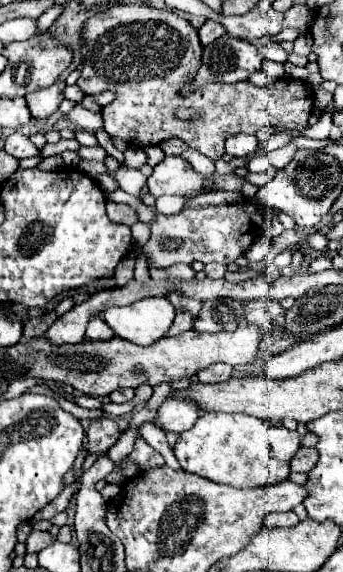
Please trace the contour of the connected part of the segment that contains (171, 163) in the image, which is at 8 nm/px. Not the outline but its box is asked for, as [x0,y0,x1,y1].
[147,156,215,198]

